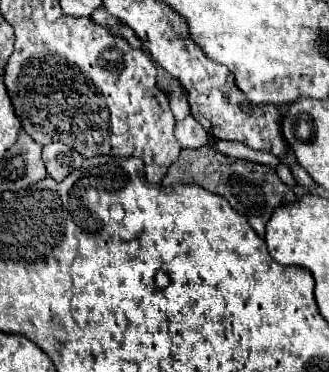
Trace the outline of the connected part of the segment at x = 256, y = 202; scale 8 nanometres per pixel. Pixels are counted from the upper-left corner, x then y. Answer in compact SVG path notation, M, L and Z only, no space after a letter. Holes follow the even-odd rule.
M209 146L199 148L199 150L181 150L179 158L175 164L171 164L167 176L163 178L163 186L171 186L175 182L185 182L185 184L199 184L201 188L223 196L239 214L247 216L251 228L263 238L265 236L265 224L271 218L273 210L279 204L289 204L295 202L293 190L279 180L275 174L275 168L265 164L255 164L249 160L231 160ZM281 184L283 184L283 194L281 194ZM267 214L267 220L265 220Z

